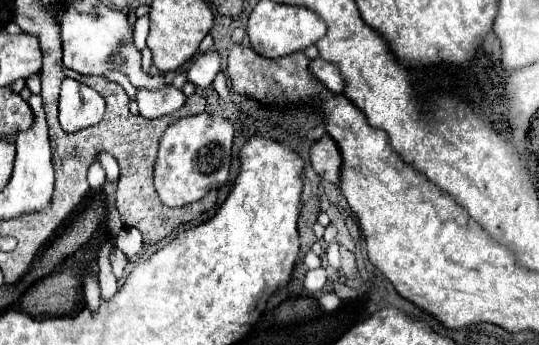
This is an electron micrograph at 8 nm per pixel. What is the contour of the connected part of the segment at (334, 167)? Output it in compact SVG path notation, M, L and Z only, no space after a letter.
M321 136L309 152L309 160L313 170L325 180L325 182L339 182L339 168L341 168L341 156L337 144L329 136Z

